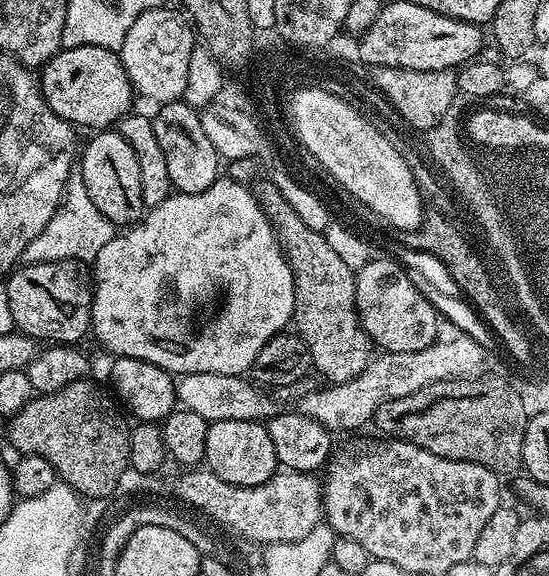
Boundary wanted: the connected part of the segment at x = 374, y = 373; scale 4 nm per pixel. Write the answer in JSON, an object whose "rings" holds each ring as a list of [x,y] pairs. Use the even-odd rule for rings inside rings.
{"rings":[[[462,335],[459,339],[461,340],[441,338],[436,344],[423,350],[382,351],[370,359],[369,365],[357,377],[307,393],[295,404],[296,411],[315,418],[315,422],[328,428],[330,433],[337,434],[340,428],[357,428],[365,423],[368,425],[380,404],[386,404],[395,398],[407,398],[415,394],[415,390],[423,390],[423,386],[431,386],[443,380],[472,380],[480,377],[481,367],[487,356],[486,349],[481,348],[469,336]]]}

